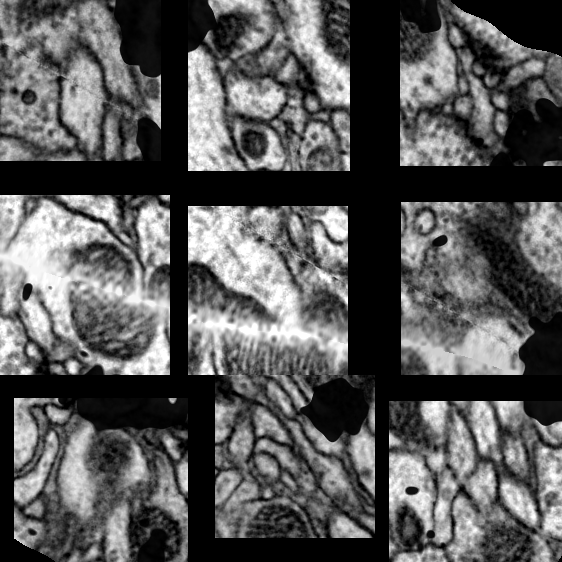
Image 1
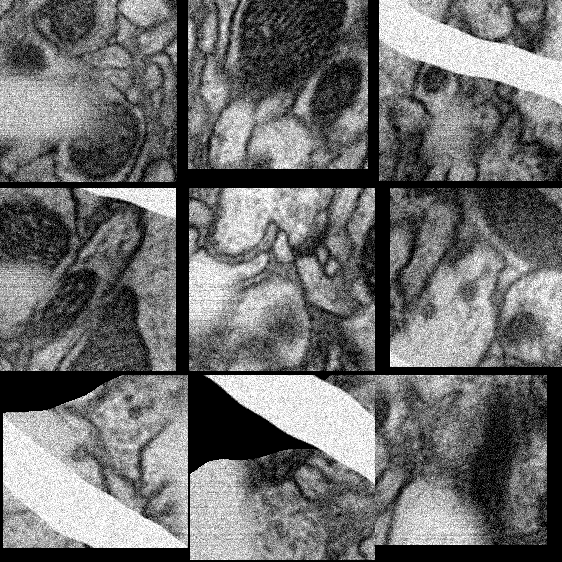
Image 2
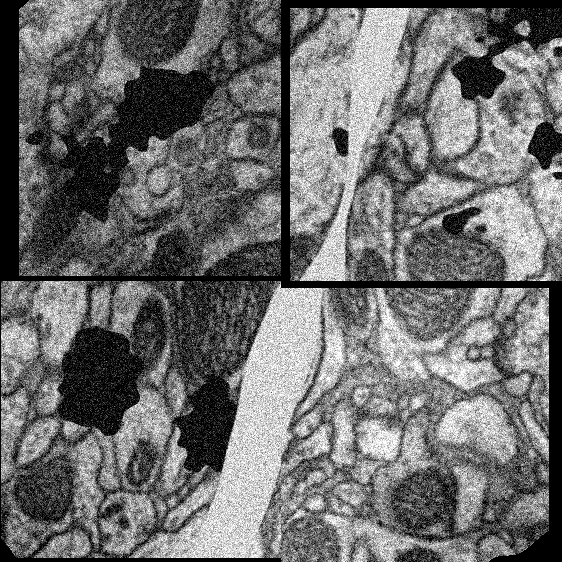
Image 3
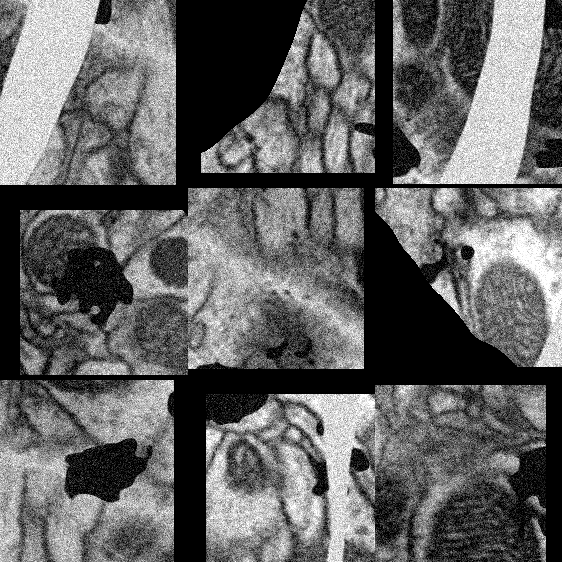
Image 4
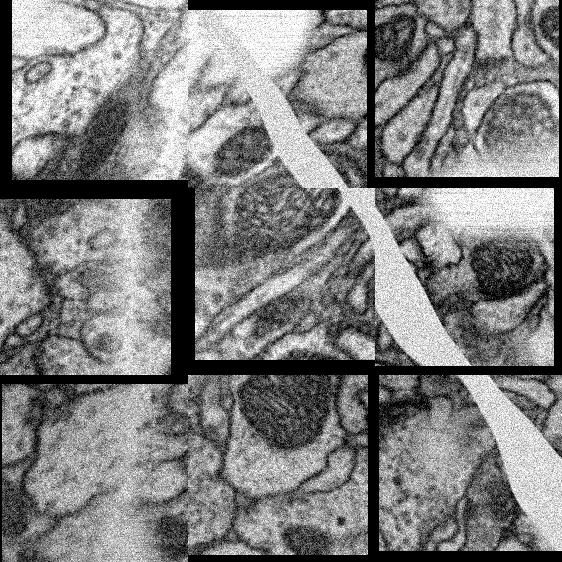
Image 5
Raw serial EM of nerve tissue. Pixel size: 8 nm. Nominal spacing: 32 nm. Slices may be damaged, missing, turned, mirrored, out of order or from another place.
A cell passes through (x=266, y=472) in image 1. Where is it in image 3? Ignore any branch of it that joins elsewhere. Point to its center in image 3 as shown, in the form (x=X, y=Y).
(x=316, y=477)

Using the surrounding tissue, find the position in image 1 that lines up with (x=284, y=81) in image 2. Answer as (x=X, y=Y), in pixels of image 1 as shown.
(x=367, y=379)

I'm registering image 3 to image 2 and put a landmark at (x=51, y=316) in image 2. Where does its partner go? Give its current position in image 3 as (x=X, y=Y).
(x=358, y=320)

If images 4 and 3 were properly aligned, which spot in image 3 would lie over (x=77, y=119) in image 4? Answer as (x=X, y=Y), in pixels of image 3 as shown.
(x=231, y=62)

